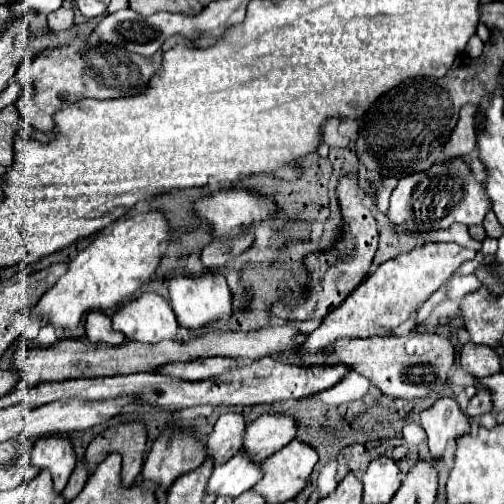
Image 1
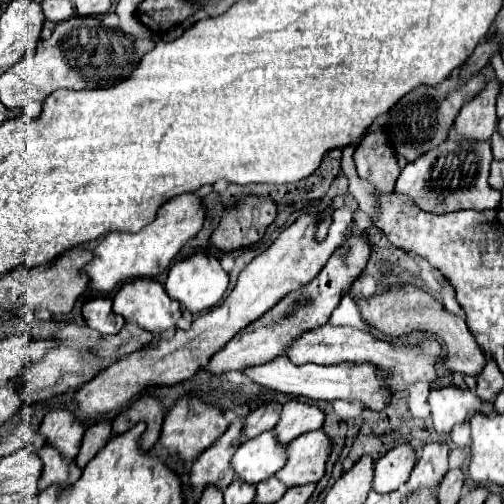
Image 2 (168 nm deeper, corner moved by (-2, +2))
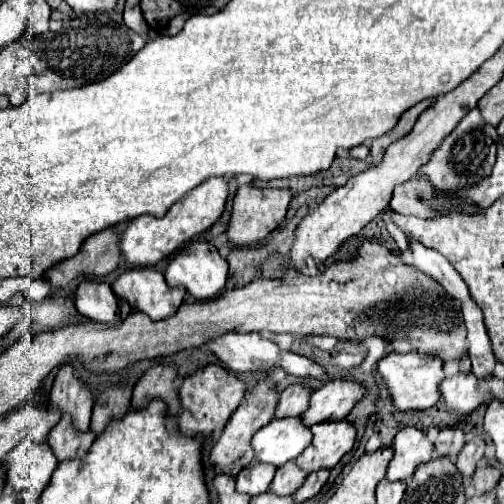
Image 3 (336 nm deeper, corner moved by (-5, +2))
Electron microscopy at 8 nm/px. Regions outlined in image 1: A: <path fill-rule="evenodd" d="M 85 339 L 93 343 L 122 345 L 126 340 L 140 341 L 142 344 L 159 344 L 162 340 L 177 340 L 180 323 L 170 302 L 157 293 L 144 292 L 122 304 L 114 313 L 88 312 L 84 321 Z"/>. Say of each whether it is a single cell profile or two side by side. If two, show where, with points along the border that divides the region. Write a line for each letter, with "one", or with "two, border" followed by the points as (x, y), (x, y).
A: two, border (111, 315), (111, 325), (119, 330), (126, 339)

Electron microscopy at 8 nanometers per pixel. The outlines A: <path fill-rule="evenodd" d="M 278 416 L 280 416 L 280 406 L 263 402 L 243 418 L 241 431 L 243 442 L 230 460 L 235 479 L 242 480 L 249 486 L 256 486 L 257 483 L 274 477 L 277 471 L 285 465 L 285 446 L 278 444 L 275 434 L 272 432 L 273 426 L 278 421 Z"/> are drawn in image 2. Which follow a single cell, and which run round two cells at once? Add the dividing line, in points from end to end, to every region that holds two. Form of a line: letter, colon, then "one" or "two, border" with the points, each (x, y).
A: two, border (271, 430), (257, 434), (243, 441)

